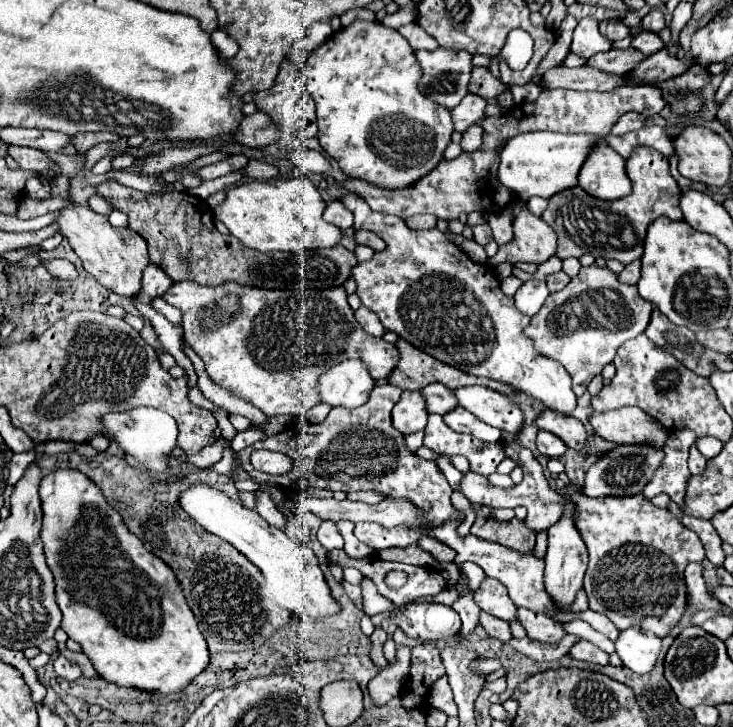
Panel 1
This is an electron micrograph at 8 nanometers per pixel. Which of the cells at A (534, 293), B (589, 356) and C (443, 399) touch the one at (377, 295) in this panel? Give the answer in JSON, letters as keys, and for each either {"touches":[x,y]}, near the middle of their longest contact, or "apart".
{"A":{"touches":[520,310]},"B":{"touches":[550,358]},"C":"apart"}

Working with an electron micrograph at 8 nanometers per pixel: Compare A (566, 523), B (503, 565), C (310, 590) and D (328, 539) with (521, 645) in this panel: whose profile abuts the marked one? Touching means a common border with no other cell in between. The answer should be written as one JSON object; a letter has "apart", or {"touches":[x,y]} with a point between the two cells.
{"A":"apart","B":"apart","C":"apart","D":"apart"}

